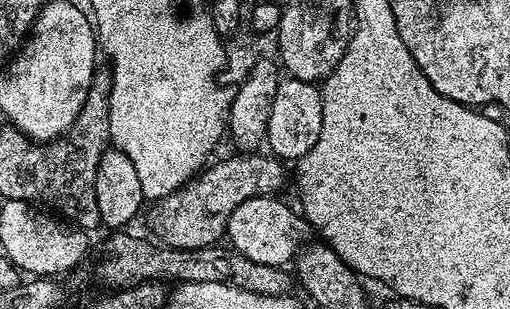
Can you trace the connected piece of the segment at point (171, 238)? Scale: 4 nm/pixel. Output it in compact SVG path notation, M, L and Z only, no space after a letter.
M248 151L243 155L236 155L240 157L228 157L225 159L225 161L218 162L217 165L209 164L207 168L203 170L203 172L193 177L187 185L182 186L180 189L176 189L170 195L166 195L165 197L163 197L163 199L161 199L161 201L155 202L155 204L153 204L151 208L149 208L152 210L150 210L148 213L148 221L150 224L152 224L153 231L157 233L158 236L156 237L159 238L159 240L163 242L163 244L168 245L170 248L196 249L215 246L217 242L219 242L221 238L223 238L225 234L227 234L228 220L230 219L230 215L234 215L234 207L238 207L238 203L246 203L246 199L254 199L255 197L270 197L281 192L279 189L284 185L284 169L286 169L285 162L271 155L265 155L265 157L263 157L262 154L263 152L260 151Z

